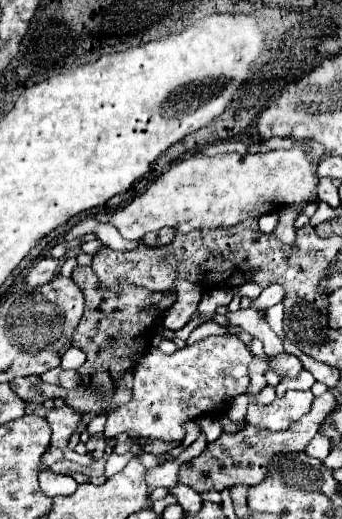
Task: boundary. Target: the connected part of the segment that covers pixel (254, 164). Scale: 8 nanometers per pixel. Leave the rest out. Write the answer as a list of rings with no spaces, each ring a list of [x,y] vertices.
[[[295,145],[293,149],[277,149],[267,153],[219,153],[203,155],[193,153],[181,161],[175,161],[169,171],[157,177],[147,191],[137,195],[129,205],[115,209],[109,217],[109,223],[99,223],[89,217],[67,232],[66,241],[93,233],[105,247],[115,251],[135,251],[141,249],[143,235],[147,231],[157,231],[161,227],[173,227],[181,233],[193,229],[215,229],[231,227],[249,217],[261,217],[279,207],[305,203],[317,199],[317,175],[315,165],[305,157],[303,147]]]

